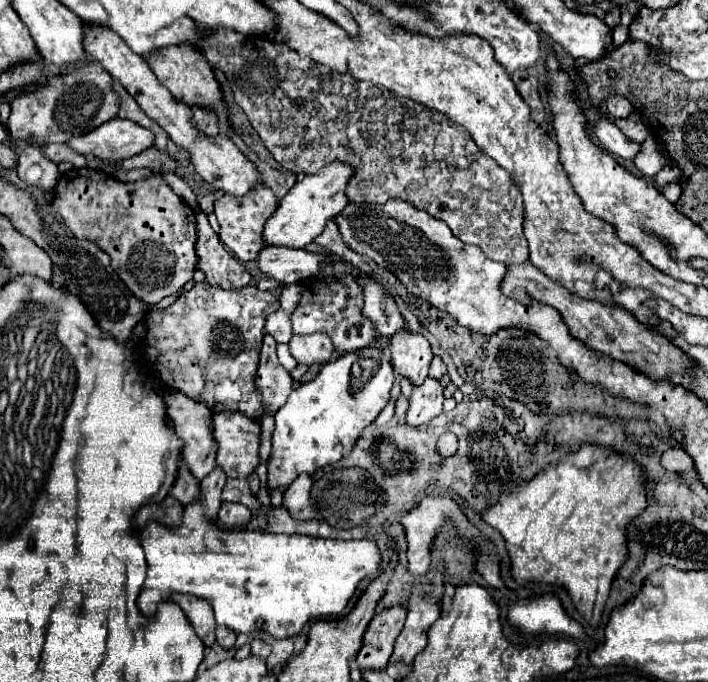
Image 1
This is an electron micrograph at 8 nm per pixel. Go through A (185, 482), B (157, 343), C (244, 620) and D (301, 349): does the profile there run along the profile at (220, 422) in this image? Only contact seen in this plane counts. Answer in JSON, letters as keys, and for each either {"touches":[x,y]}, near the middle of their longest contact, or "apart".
{"A":"apart","B":{"touches":[238,412]},"C":{"touches":[222,471]},"D":"apart"}

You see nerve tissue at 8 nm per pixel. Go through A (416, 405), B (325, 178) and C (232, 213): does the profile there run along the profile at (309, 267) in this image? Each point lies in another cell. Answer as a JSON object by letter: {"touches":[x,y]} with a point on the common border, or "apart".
{"A":"apart","B":{"touches":[284,246]},"C":{"touches":[258,252]}}

